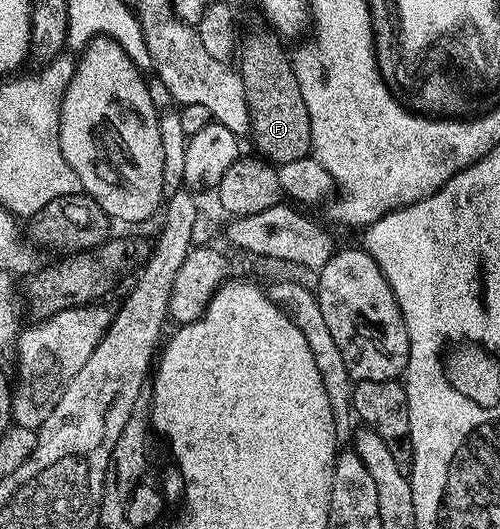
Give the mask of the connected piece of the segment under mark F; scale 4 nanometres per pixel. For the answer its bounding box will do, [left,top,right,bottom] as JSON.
[238,30,311,166]

